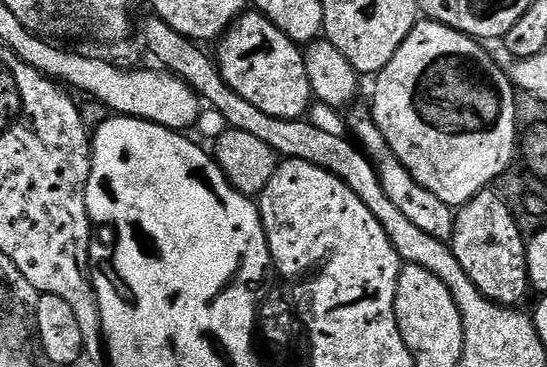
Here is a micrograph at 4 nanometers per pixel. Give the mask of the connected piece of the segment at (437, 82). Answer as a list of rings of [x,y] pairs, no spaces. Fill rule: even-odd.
[[[421,18],[418,19],[417,25],[411,30],[411,34],[407,34],[403,46],[399,46],[399,50],[395,50],[395,58],[391,58],[391,62],[387,62],[384,70],[376,73],[375,76],[377,85],[373,88],[371,111],[373,120],[379,126],[383,138],[387,138],[391,150],[403,162],[405,169],[413,175],[415,182],[419,182],[427,190],[431,190],[431,194],[435,194],[435,198],[439,198],[439,202],[448,204],[454,210],[460,208],[462,204],[471,202],[471,198],[475,198],[479,193],[486,191],[499,177],[506,175],[510,171],[508,169],[509,163],[512,162],[513,156],[515,160],[515,153],[519,148],[518,93],[514,89],[508,71],[504,67],[500,68],[481,48],[484,47],[473,37],[465,36],[463,33],[441,24],[438,20]]]

